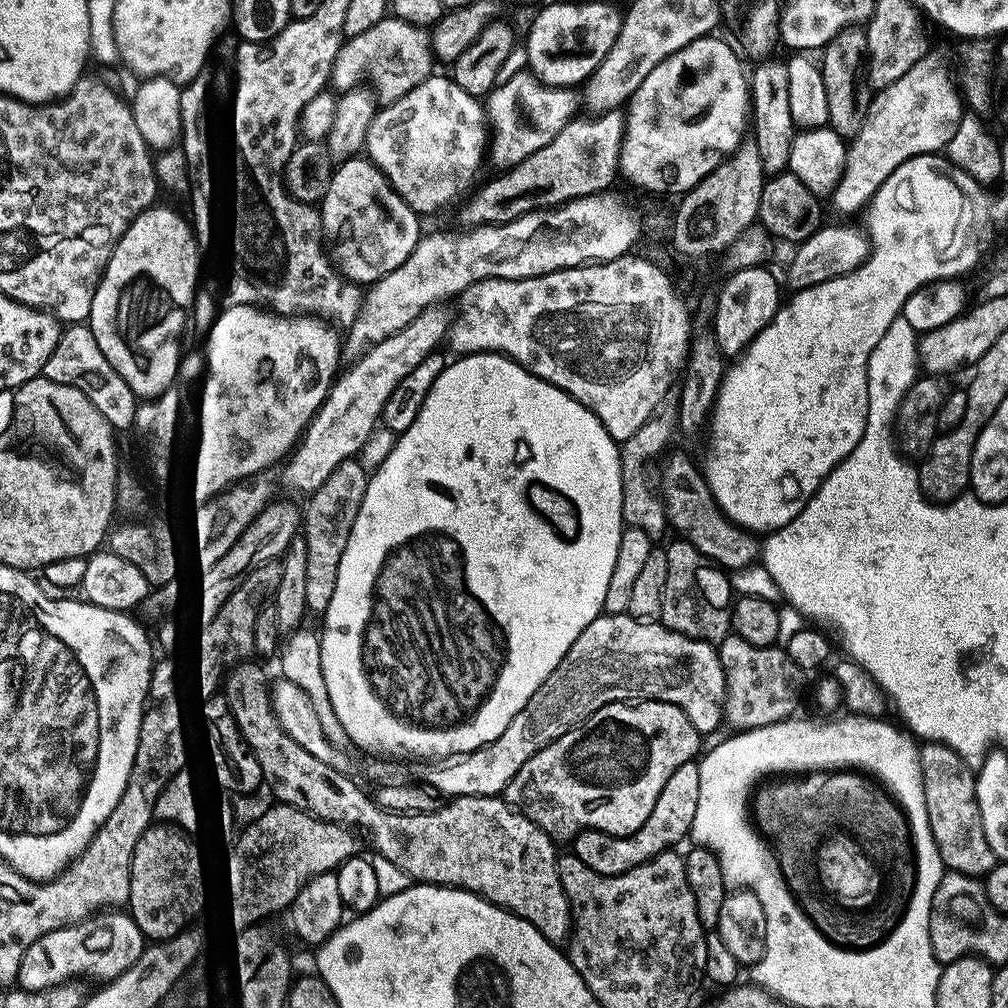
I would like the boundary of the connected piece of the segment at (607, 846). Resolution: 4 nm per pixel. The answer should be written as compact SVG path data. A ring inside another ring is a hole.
M691 760L678 766L678 770L666 778L666 786L662 786L662 794L658 794L658 802L654 802L654 810L650 810L650 818L646 818L637 832L629 836L611 836L605 832L582 831L571 841L571 855L603 876L617 876L634 870L634 866L642 866L658 854L675 849L676 843L689 835L698 807L698 796L699 763Z

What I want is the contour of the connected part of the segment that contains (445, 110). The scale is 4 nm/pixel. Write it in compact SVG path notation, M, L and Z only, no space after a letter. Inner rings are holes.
M429 76L426 82L410 90L401 100L381 107L381 112L379 109L368 124L367 159L384 173L396 193L417 214L436 212L446 207L455 196L463 197L477 183L476 171L480 168L480 159L486 156L485 105L477 97L466 94L455 80L444 76Z

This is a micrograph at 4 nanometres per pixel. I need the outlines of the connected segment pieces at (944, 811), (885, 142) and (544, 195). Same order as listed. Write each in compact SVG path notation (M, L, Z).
M924 742L919 745L919 749L926 814L945 869L977 878L987 876L991 868L998 863L998 859L986 840L982 818L979 817L975 796L976 777L973 769L969 768L968 763L958 753L950 750L945 744Z
M931 58L920 60L898 82L890 82L890 86L879 89L875 93L872 105L867 105L866 115L863 117L858 134L851 137L846 148L844 158L844 172L840 175L840 181L836 189L830 194L830 201L840 212L856 212L865 207L871 201L872 196L880 189L882 182L902 166L912 156L931 156L945 151L948 143L954 136L956 126L962 117L962 98L952 89L950 81L940 76L936 64Z
M611 110L584 114L581 120L576 119L569 119L548 145L530 154L521 164L501 171L501 176L494 177L489 184L481 183L463 201L464 209L460 212L463 227L471 230L486 224L508 224L525 212L551 210L583 196L607 193L608 187L618 180L620 148L624 145L626 129L625 113Z

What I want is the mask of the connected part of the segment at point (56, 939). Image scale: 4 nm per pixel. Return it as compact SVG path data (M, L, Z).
M108 910L95 918L81 920L69 928L59 928L38 938L38 942L26 950L20 963L19 987L33 992L73 978L97 976L100 982L109 982L122 974L138 962L146 947L146 937L131 915L124 913L123 916L120 912L123 911Z

